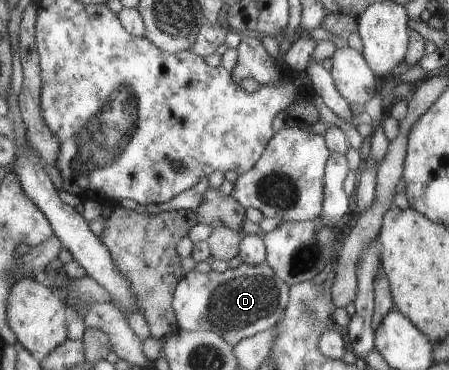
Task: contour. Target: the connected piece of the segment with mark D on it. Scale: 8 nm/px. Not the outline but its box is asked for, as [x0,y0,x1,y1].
[174,262,291,345]

